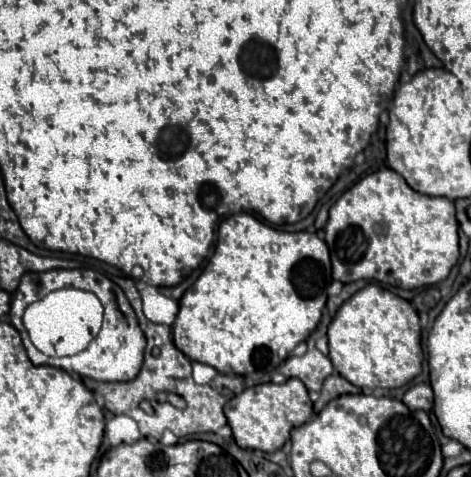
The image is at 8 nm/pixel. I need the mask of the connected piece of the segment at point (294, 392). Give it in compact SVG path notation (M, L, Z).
M288 378L284 384L266 382L246 388L224 406L224 414L234 432L234 440L240 448L276 452L290 438L292 428L302 426L310 419L312 400L308 396L306 386L300 380Z

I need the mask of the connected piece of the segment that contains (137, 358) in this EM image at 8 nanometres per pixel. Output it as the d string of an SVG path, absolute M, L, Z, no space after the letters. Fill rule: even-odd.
M48 270L48 272L28 272L26 276L22 276L18 290L12 296L12 304L10 304L10 322L12 326L20 332L24 348L28 352L28 358L32 364L48 364L48 366L56 366L62 368L70 374L78 374L78 376L86 376L86 378L94 378L94 380L102 380L102 382L126 382L126 380L134 380L142 368L144 362L144 350L146 347L146 337L144 332L140 330L140 324L136 320L134 310L130 308L130 302L126 300L124 292L120 286L116 286L112 280L108 280L106 276L96 274L94 270ZM60 288L80 288L80 290L90 290L94 292L100 302L104 304L104 324L100 334L90 342L90 346L86 350L82 350L80 354L74 356L66 356L66 358L50 358L44 356L42 352L38 352L34 348L34 344L30 342L24 326L22 326L22 312L28 304L40 300L42 296L46 296L52 290L60 290Z

